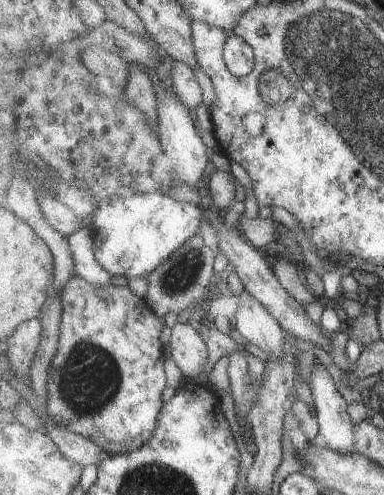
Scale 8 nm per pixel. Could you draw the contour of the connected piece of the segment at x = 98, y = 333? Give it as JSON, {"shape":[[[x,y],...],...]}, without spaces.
{"shape":[[[73,276],[63,290],[62,301],[64,312],[62,315],[62,328],[60,333],[57,353],[52,359],[52,368],[48,377],[49,399],[40,403],[43,414],[46,412],[58,423],[63,424],[68,430],[94,439],[102,448],[105,448],[110,455],[121,455],[140,448],[143,443],[152,439],[153,432],[157,429],[161,408],[164,407],[163,389],[167,387],[167,375],[165,375],[165,359],[167,358],[165,347],[161,344],[161,331],[165,325],[171,325],[171,319],[159,317],[153,311],[152,306],[144,298],[129,289],[129,286],[98,286],[85,278]]]}

